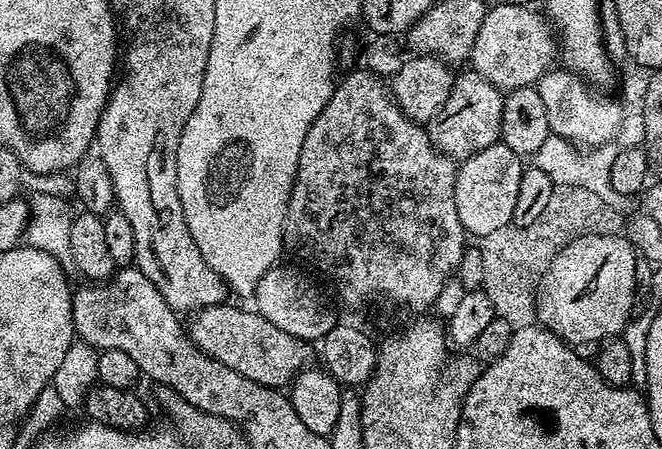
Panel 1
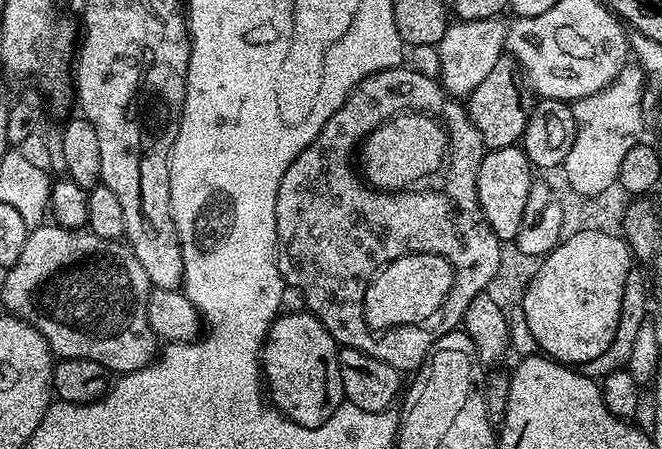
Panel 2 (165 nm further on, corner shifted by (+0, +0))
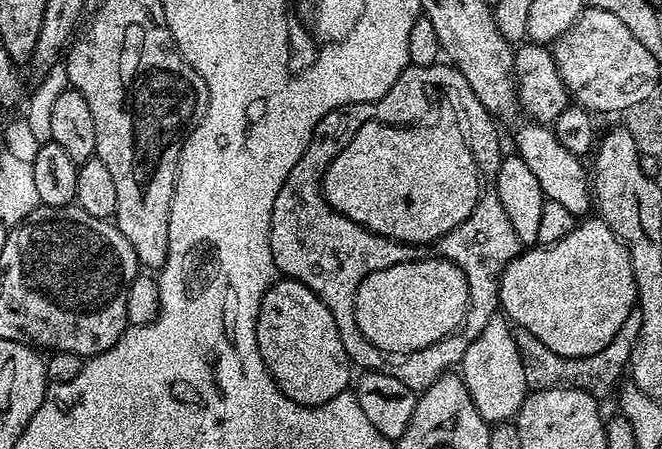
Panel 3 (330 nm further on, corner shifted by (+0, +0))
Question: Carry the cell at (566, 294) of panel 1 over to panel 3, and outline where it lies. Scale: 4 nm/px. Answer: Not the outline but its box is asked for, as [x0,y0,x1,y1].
[500,218,636,356]

